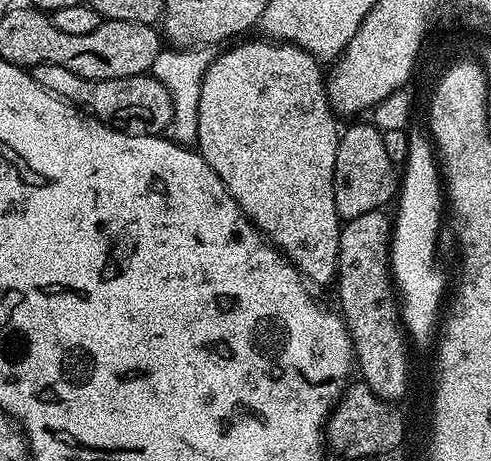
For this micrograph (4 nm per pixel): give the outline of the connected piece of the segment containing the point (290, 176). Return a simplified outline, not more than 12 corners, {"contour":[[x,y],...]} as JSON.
{"contour":[[263,37],[201,81],[197,150],[312,284],[339,270],[320,60]]}

